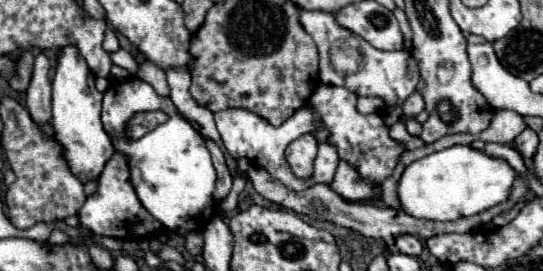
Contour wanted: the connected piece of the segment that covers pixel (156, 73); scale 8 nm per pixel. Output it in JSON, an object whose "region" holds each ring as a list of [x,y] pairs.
{"region":[[[143,60],[143,62],[139,64],[135,76],[137,76],[139,80],[151,84],[159,96],[169,96],[169,84],[167,84],[167,80],[165,80],[165,70],[159,68],[155,62]]]}

